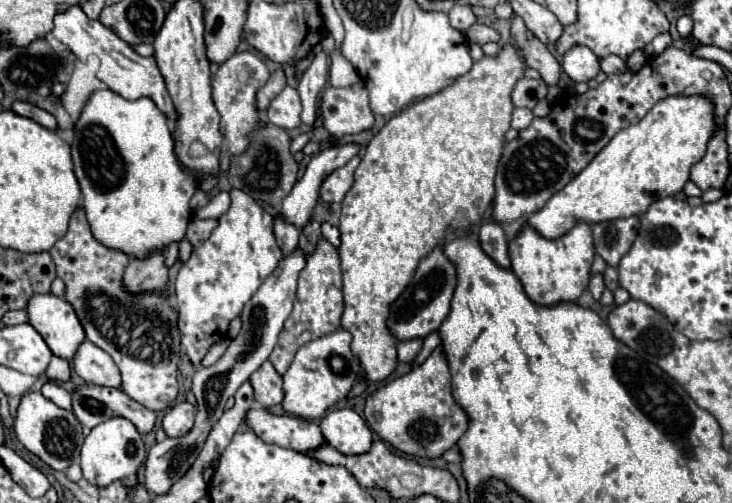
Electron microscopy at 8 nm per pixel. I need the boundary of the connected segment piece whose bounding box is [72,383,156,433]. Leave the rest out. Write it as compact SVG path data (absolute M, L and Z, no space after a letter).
M84 383L72 391L72 413L88 429L122 415L130 419L140 433L148 433L156 421L154 411L132 401L120 389L96 387L92 383Z

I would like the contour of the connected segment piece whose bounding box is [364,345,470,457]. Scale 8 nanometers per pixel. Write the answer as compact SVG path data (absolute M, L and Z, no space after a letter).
M438 345L422 365L372 393L366 399L364 415L368 427L384 441L416 457L440 457L464 435L470 419L452 397L452 379L442 345Z

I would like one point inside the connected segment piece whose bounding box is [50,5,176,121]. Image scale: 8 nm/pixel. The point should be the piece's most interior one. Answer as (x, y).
(124, 71)

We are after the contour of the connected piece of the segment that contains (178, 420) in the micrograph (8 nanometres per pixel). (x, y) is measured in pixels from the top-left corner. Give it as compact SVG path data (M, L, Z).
M188 401L170 407L162 419L162 429L166 431L166 435L168 437L186 435L194 425L194 411L196 411L194 405L190 405Z

